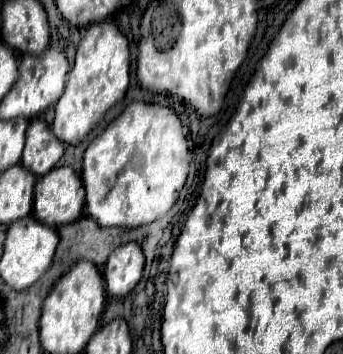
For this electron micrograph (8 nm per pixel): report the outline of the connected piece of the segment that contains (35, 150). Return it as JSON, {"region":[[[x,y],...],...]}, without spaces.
{"region":[[[33,119],[29,121],[25,133],[25,149],[21,163],[33,175],[45,175],[57,165],[63,155],[63,149],[65,145],[51,133],[49,125],[41,119]]]}

